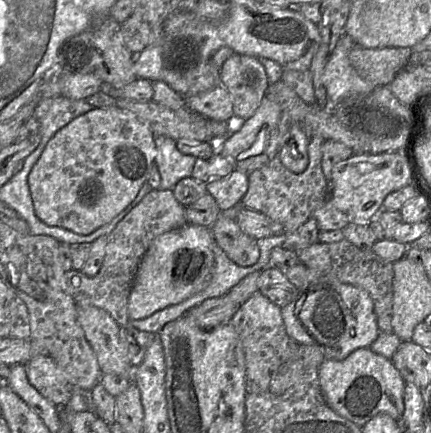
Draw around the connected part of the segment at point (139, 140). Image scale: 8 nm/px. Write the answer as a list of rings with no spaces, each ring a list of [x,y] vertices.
[[[116,106],[94,107],[74,118],[48,141],[33,166],[28,184],[36,215],[47,225],[87,235],[109,223],[137,196],[155,162],[154,134],[133,112]]]

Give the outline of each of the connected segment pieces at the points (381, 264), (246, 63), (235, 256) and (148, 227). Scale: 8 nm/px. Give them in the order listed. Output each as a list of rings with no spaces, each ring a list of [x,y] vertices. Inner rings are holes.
[[[347,239],[334,243],[316,242],[301,250],[295,250],[299,260],[309,270],[332,275],[341,283],[357,286],[368,292],[373,300],[374,313],[380,332],[391,333],[393,299],[393,263],[375,254],[371,249],[362,250]]]
[[[235,52],[220,68],[220,83],[232,97],[234,122],[247,120],[255,113],[269,86],[258,58]]]
[[[220,213],[210,230],[216,244],[236,264],[248,266],[257,261],[257,240],[243,232],[234,219]]]
[[[151,189],[108,234],[105,255],[97,274],[90,277],[73,268],[66,272],[68,290],[77,306],[101,308],[120,327],[128,324],[128,300],[141,258],[154,238],[186,223],[185,206],[176,200],[171,189]]]

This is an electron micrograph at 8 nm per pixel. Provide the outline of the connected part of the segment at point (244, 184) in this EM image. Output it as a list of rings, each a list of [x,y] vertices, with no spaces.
[[[233,168],[227,176],[209,180],[206,188],[220,210],[224,211],[241,204],[241,199],[248,188],[248,173]]]

